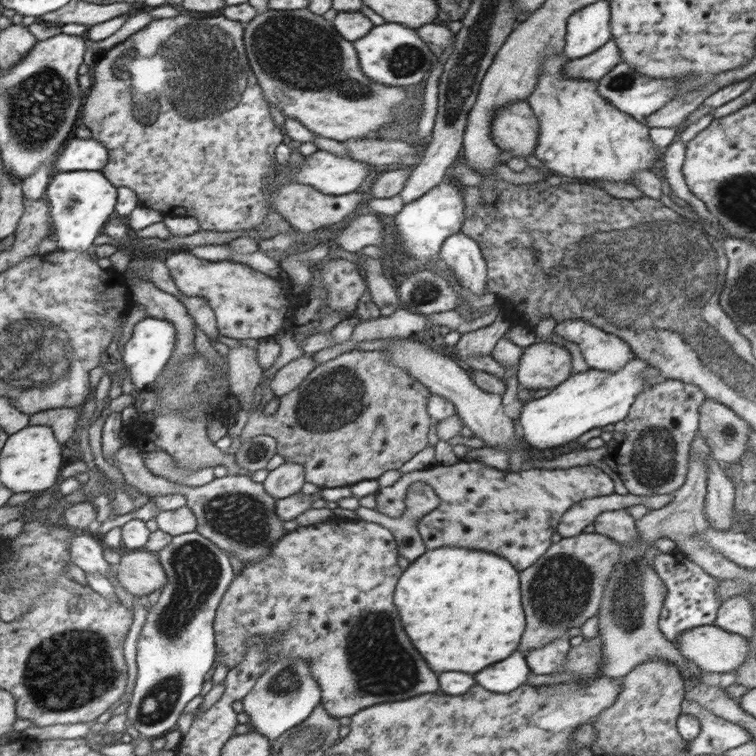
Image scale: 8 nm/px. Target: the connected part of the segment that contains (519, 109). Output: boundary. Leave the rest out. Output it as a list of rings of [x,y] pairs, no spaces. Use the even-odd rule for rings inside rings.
[[[526,99],[513,101],[501,107],[492,124],[493,142],[512,157],[527,160],[540,135],[539,121]]]

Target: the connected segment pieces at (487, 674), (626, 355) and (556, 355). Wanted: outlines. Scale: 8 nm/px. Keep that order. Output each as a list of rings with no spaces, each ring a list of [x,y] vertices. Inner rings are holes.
[[[513,652],[509,660],[501,660],[501,664],[491,664],[485,668],[485,672],[473,674],[475,682],[483,688],[489,688],[491,692],[509,692],[517,686],[521,686],[531,674],[523,660],[521,652]]]
[[[579,319],[556,323],[553,334],[574,342],[589,369],[617,372],[636,358],[626,341]]]
[[[538,340],[522,348],[516,379],[524,391],[556,387],[569,374],[571,358],[563,346]]]

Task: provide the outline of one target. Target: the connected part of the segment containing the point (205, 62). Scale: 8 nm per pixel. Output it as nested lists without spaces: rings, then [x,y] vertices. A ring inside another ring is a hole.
[[[178,15],[152,20],[142,30],[97,57],[93,90],[83,120],[93,130],[93,139],[103,142],[108,149],[109,163],[102,171],[117,188],[129,187],[137,191],[143,206],[162,214],[173,212],[175,217],[191,216],[197,220],[200,230],[253,229],[264,222],[273,208],[300,233],[318,232],[321,226],[334,225],[351,213],[360,203],[362,193],[353,191],[329,196],[311,186],[281,184],[275,180],[273,150],[283,136],[271,122],[260,86],[249,72],[241,32],[243,26],[239,22],[223,16],[191,18]]]

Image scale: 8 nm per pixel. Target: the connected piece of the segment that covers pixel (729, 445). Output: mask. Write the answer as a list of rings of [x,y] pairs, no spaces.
[[[706,398],[700,404],[699,435],[709,445],[712,458],[721,464],[741,460],[749,445],[750,427],[733,410]]]

